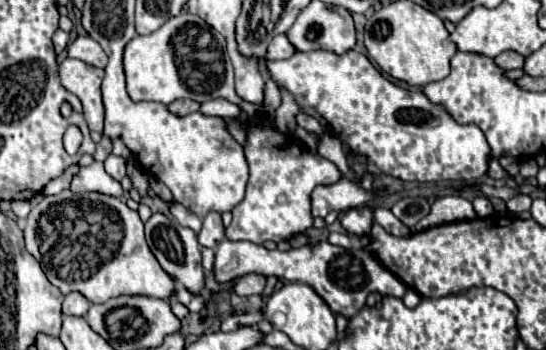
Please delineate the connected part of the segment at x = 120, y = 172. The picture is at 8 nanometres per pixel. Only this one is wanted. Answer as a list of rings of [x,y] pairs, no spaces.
[[[110,155],[106,161],[104,161],[104,167],[106,167],[106,173],[110,177],[114,177],[116,181],[120,181],[124,175],[126,175],[126,161],[120,157],[120,155]]]

